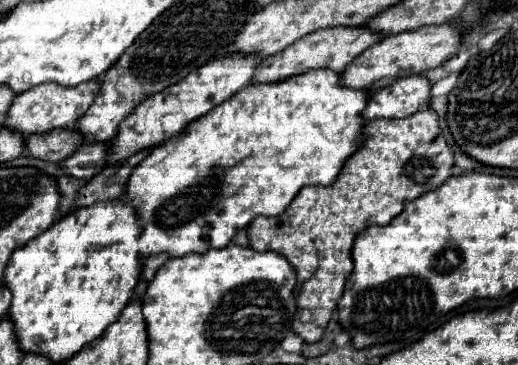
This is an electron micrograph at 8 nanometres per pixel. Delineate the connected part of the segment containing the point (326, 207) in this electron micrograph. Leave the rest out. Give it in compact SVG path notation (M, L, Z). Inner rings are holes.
M432 108L420 110L412 116L400 120L370 120L362 128L362 144L358 150L344 162L336 182L332 186L308 186L302 188L296 198L288 204L284 214L266 218L258 216L248 226L250 248L256 252L276 252L284 256L292 268L296 270L296 316L292 322L292 330L306 342L318 342L336 304L342 296L346 278L352 272L352 244L358 232L374 224L388 224L402 210L406 200L414 200L440 184L444 184L452 170L452 150L442 138L438 126L438 114Z

